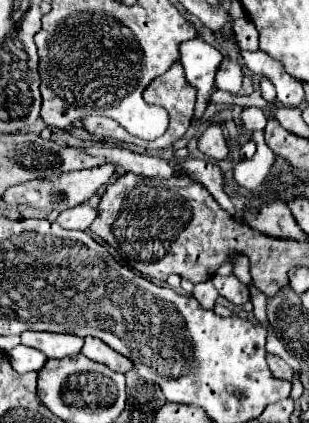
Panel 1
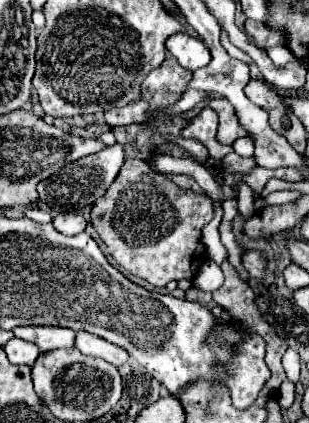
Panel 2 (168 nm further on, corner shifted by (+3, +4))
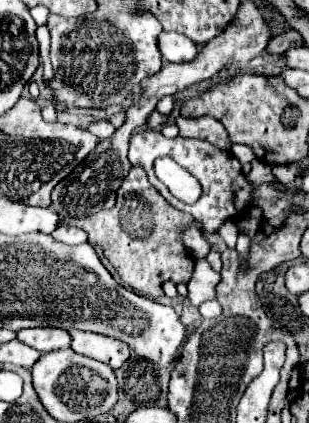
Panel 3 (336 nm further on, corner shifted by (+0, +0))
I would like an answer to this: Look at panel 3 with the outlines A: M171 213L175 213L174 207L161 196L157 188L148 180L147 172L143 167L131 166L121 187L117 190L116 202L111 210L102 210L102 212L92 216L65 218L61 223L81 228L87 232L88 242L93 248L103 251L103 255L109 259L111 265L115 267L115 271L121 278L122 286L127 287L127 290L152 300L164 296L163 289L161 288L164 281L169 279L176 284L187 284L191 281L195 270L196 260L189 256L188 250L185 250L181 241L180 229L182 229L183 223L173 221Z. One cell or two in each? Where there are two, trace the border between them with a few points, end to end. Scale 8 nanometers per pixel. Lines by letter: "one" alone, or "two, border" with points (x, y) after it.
A: one

